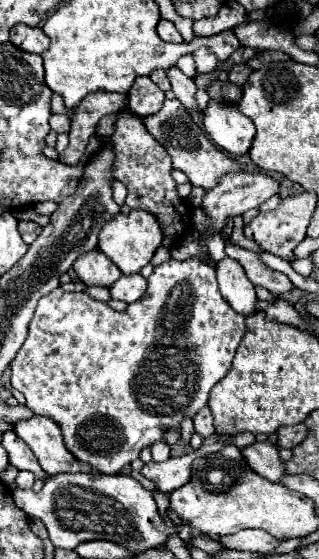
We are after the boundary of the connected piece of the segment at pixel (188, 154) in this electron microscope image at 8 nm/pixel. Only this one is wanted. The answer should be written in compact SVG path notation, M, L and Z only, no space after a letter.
M164 100L164 106L156 114L144 118L144 126L168 150L168 154L172 156L172 166L186 172L186 176L194 186L202 186L208 190L216 186L216 180L220 180L224 172L242 170L234 158L230 158L224 150L216 148L208 140L206 132L192 120L188 112L184 112L184 106L180 104L180 100Z

